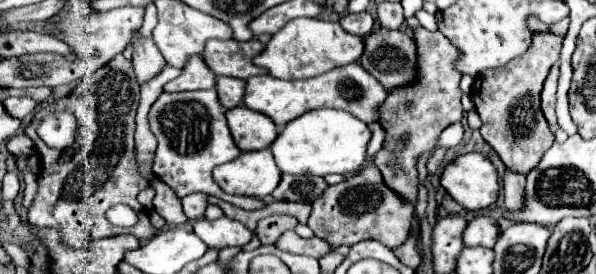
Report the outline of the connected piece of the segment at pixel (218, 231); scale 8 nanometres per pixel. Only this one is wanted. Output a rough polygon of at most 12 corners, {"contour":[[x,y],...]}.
{"contour":[[231,218],[197,220],[195,234],[215,250],[245,246],[253,232]]}

